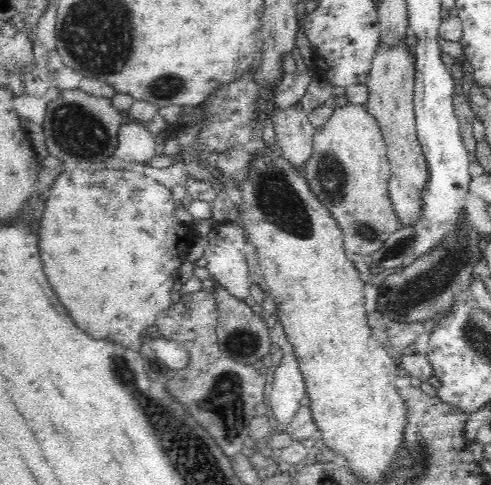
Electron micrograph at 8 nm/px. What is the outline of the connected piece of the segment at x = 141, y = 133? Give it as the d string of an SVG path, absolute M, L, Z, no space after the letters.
M124 123L118 133L118 146L113 156L125 161L134 160L138 168L156 156L156 142L144 123Z

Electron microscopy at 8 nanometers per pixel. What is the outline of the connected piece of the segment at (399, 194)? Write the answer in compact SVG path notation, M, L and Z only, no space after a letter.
M380 42L376 56L373 58L372 68L367 80L369 95L364 104L367 111L378 121L390 167L389 197L393 202L394 211L398 215L401 227L411 227L422 217L423 192L430 182L430 170L424 151L417 137L415 122L415 59L406 46L388 47Z

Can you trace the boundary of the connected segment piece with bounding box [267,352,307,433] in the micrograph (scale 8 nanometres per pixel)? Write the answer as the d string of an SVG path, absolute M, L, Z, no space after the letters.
M295 353L284 354L275 369L270 400L273 415L278 423L278 432L284 433L290 420L301 407L301 400L307 396L305 381Z

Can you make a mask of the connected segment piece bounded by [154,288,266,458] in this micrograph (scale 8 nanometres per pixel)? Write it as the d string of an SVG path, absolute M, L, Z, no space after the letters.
M202 288L180 296L177 303L160 312L154 325L157 334L179 342L190 353L188 366L170 374L166 382L168 393L210 432L222 452L231 458L242 452L244 440L250 437L249 427L256 416L256 407L265 402L266 376L264 370L240 364L222 352L217 339L217 318L215 293Z

